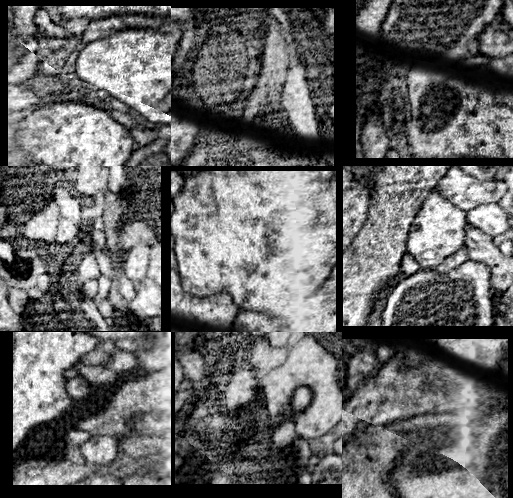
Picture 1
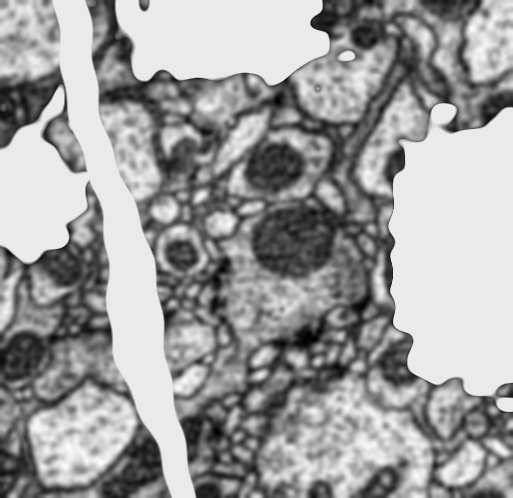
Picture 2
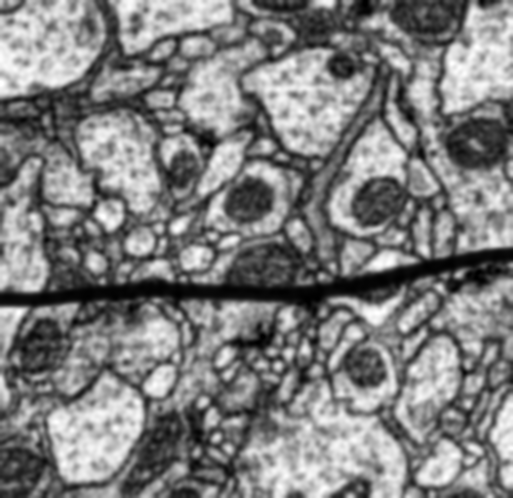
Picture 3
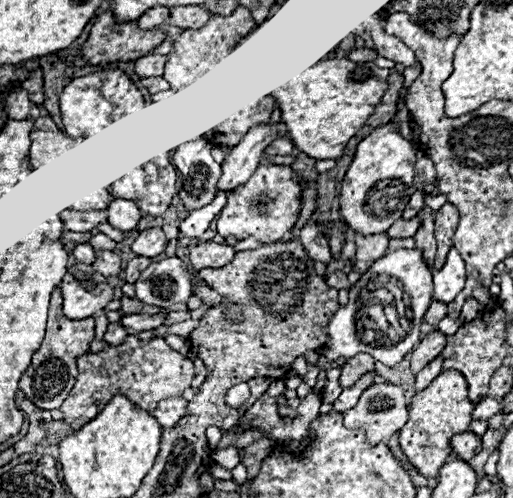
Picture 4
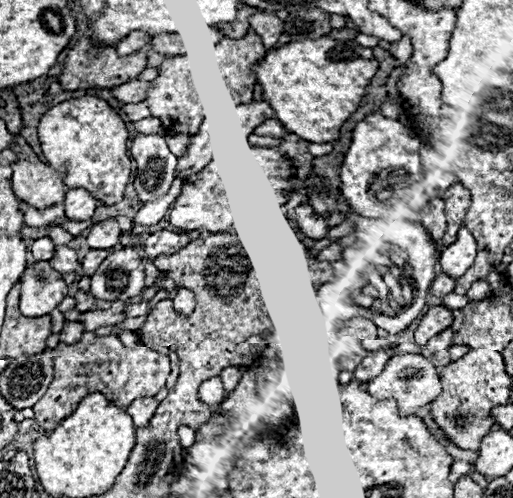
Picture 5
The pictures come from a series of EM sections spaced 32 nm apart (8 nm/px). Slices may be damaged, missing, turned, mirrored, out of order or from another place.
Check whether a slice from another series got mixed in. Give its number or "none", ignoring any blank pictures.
1

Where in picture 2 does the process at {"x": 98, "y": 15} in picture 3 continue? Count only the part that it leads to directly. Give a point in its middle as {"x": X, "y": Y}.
{"x": 28, "y": 31}

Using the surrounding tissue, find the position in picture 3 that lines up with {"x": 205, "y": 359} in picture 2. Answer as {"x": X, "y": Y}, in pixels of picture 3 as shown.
{"x": 174, "y": 357}

